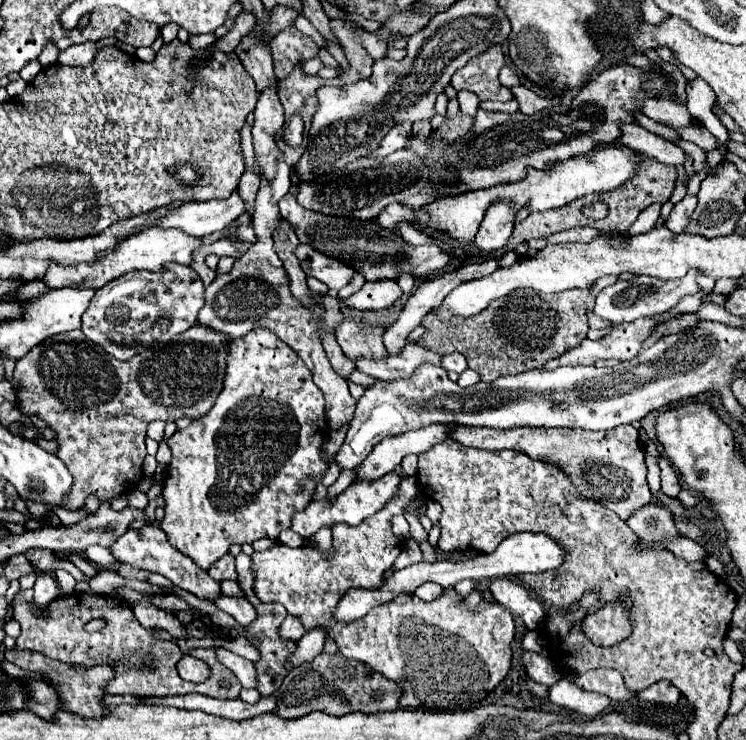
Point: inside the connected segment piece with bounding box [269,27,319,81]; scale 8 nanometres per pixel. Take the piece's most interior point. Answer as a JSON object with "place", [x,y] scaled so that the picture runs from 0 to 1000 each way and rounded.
{"place":[387,65]}

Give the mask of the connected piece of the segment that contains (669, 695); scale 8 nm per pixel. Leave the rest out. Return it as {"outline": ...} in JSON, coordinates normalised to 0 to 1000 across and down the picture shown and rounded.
{"outline":[[[881,920],[873,928],[862,931],[859,936],[854,936],[857,945],[862,947],[873,947],[873,950],[891,950],[891,953],[905,953],[913,942],[910,931],[905,931],[899,923],[894,920]]]}

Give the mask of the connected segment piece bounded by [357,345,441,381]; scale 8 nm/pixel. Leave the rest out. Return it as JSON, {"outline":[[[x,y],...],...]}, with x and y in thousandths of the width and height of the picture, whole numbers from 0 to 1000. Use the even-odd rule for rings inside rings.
{"outline":[[[546,466],[535,480],[519,480],[511,488],[500,485],[481,485],[479,499],[513,512],[513,515],[527,515],[527,512],[543,512],[556,504],[556,496],[564,491],[578,491],[578,493],[591,493],[591,480],[572,474],[562,466]]]}

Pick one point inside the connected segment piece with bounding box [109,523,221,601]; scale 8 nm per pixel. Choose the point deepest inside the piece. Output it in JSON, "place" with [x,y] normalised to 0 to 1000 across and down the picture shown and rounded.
{"place":[197,741]}

